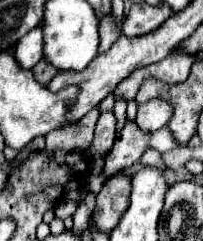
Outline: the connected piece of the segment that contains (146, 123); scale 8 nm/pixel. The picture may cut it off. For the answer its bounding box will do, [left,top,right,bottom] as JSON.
[137,98,171,132]

